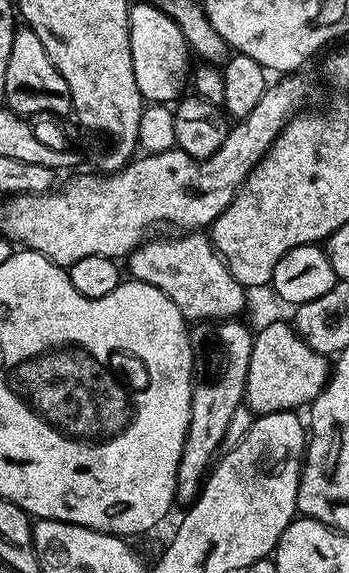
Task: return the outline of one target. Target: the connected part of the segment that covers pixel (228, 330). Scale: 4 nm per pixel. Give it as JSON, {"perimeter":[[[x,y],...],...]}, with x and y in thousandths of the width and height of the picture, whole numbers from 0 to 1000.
{"perimeter":[[[685,555],[562,560],[547,565],[533,586],[556,621],[556,660],[544,742],[504,820],[507,880],[562,876],[613,803],[633,792],[636,763],[648,763],[659,728],[670,728],[670,714],[693,709],[728,585],[719,576],[711,579],[705,565],[688,562]]]}

